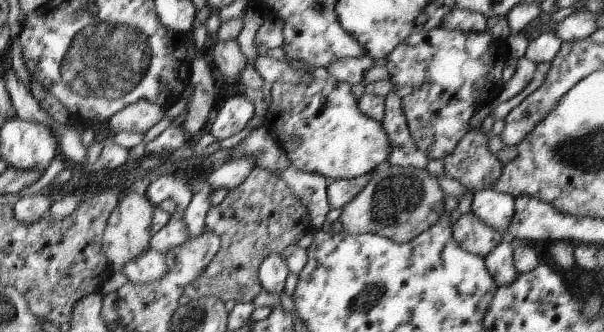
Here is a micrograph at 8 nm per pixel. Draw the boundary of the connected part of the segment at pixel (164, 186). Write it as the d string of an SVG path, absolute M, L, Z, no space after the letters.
M161 175L151 183L144 183L142 189L147 200L154 206L161 204L164 200L171 199L176 206L173 215L180 217L184 215L189 201L192 199L191 187L183 179L175 179L171 175Z

